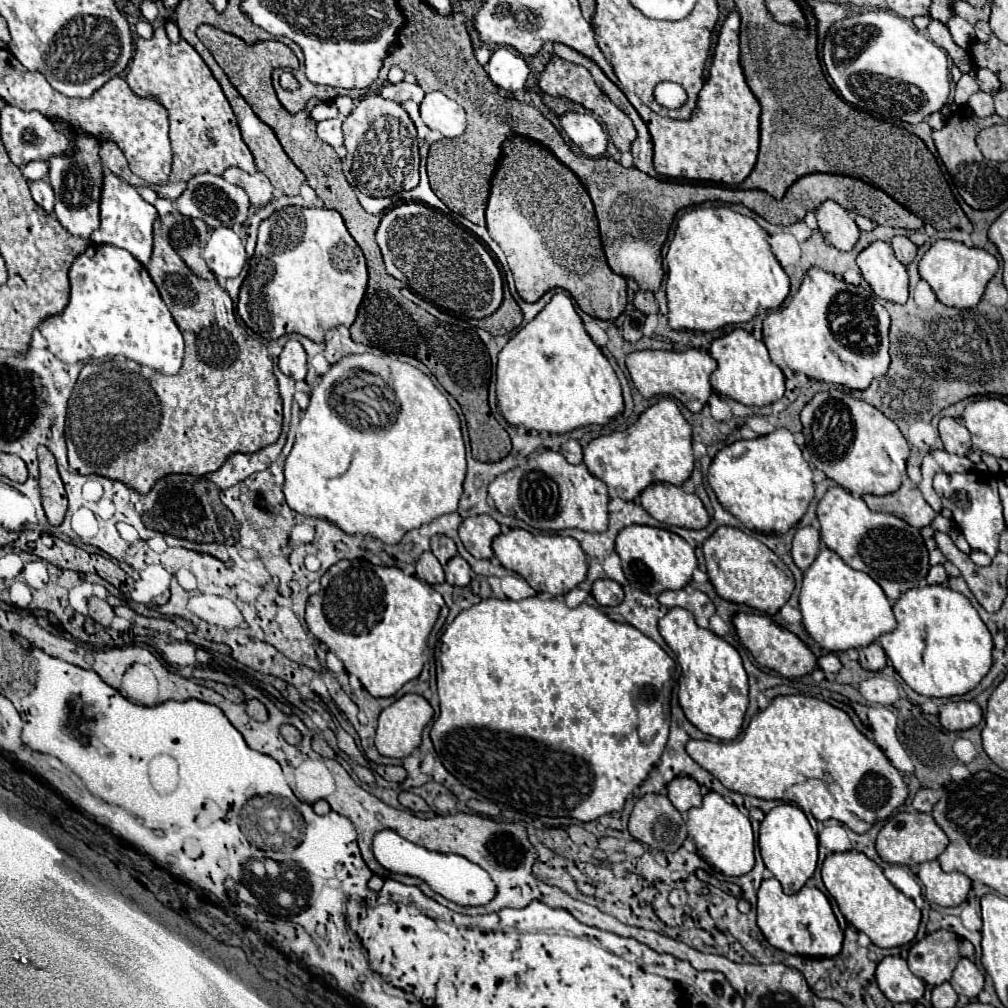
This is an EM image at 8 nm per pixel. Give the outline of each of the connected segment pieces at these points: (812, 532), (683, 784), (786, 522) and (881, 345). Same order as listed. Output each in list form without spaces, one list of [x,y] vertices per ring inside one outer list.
[[[804,526],[794,534],[792,558],[802,572],[814,562],[818,550],[820,550],[820,532],[814,526]]]
[[[678,776],[668,784],[668,798],[672,806],[680,812],[688,812],[694,806],[702,804],[702,794],[698,782],[688,776]]]
[[[786,428],[722,448],[712,460],[708,482],[724,510],[734,514],[748,530],[762,534],[788,532],[800,522],[814,498],[812,470]]]
[[[810,268],[788,306],[770,312],[764,318],[764,344],[778,368],[790,368],[792,372],[802,372],[808,378],[838,384],[848,390],[864,390],[874,378],[880,378],[888,370],[888,326],[888,310],[872,292],[864,290],[862,286],[846,284],[820,268]]]

